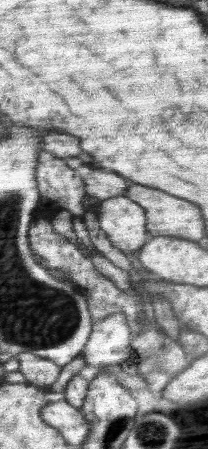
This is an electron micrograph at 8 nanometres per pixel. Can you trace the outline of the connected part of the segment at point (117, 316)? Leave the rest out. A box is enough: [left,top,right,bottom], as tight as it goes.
[80,312,131,366]

